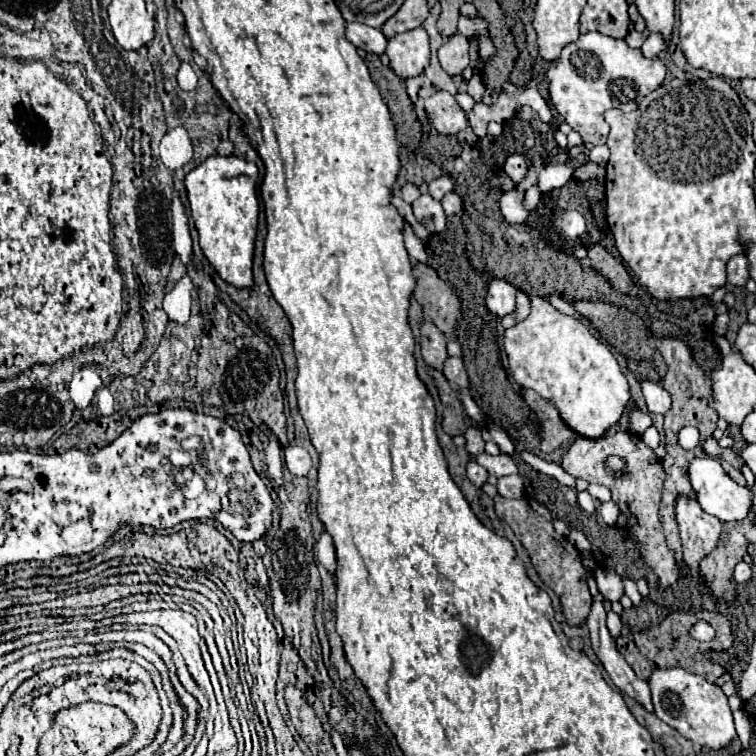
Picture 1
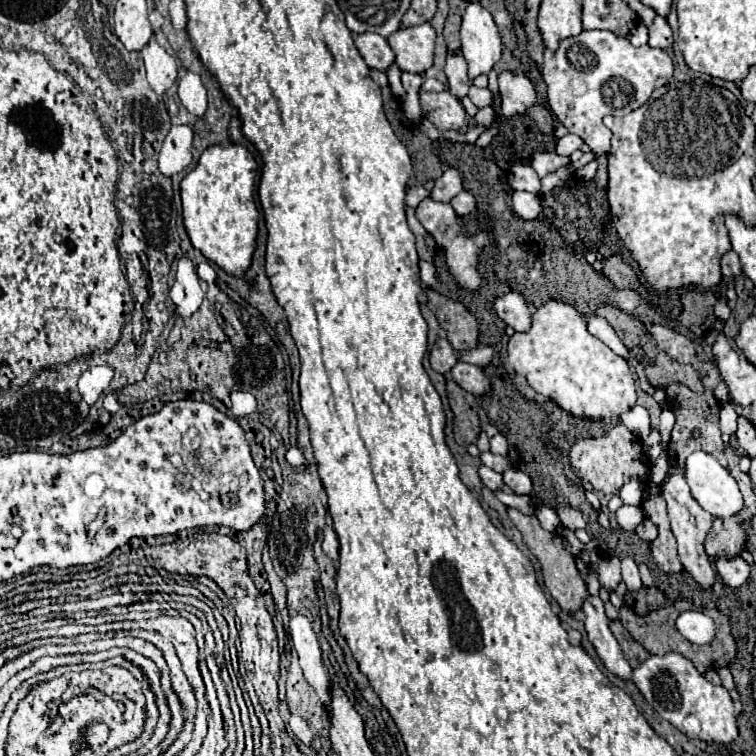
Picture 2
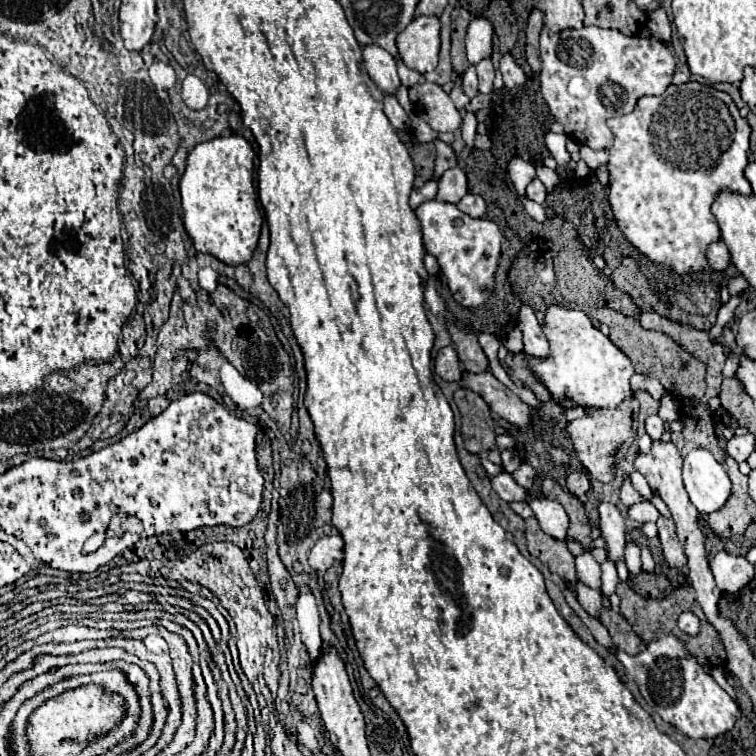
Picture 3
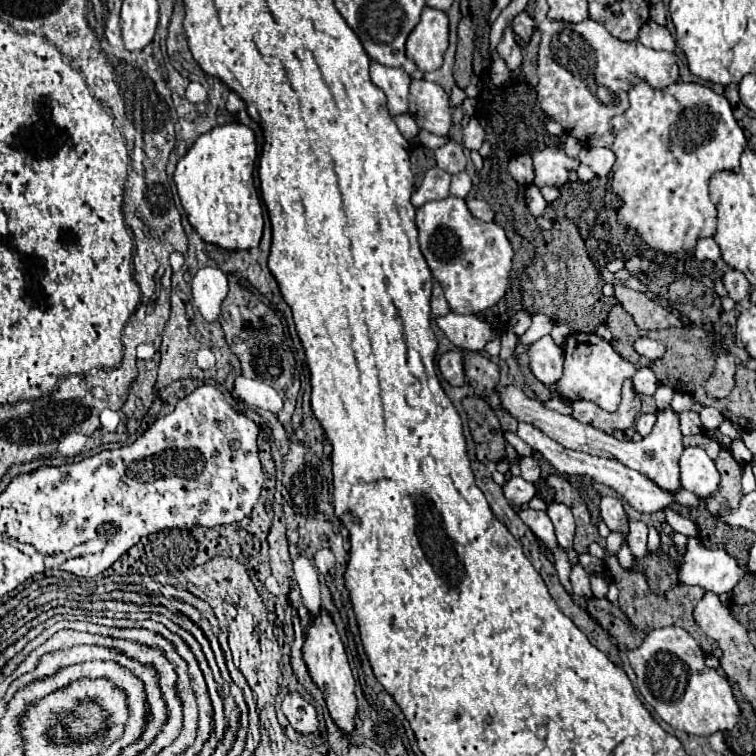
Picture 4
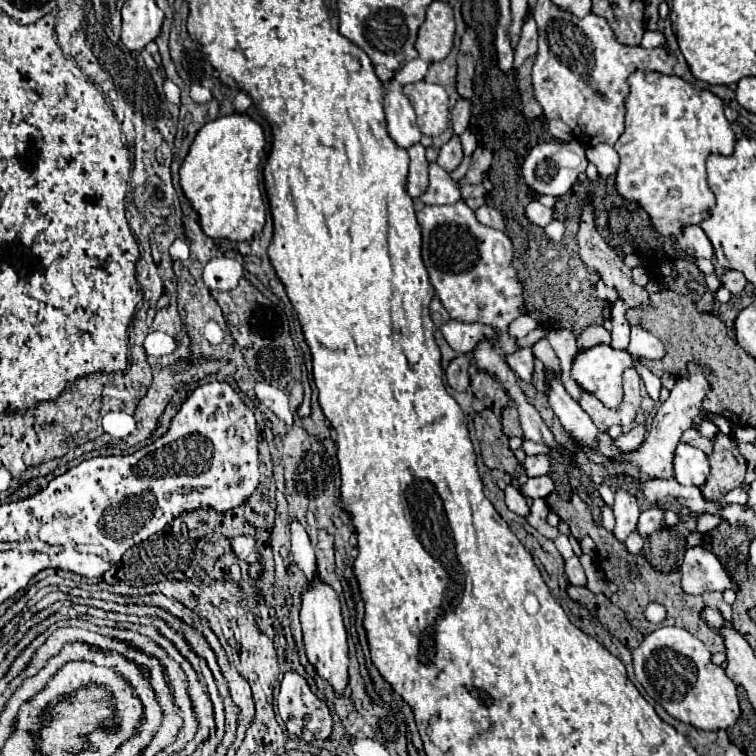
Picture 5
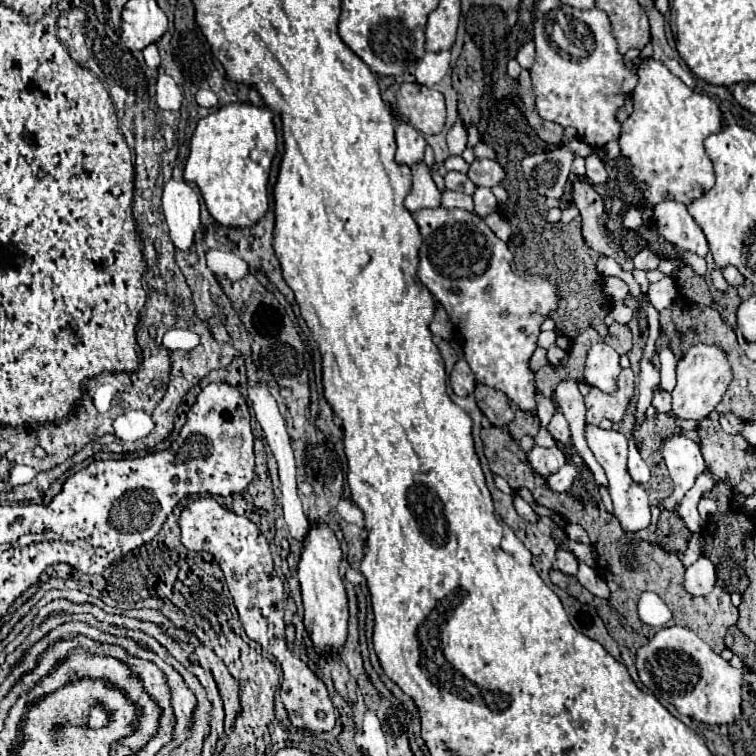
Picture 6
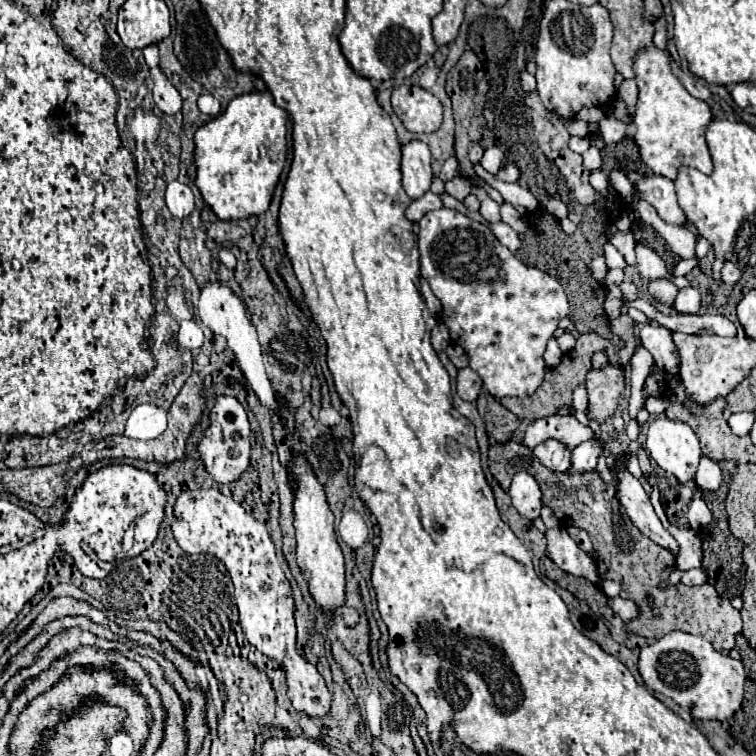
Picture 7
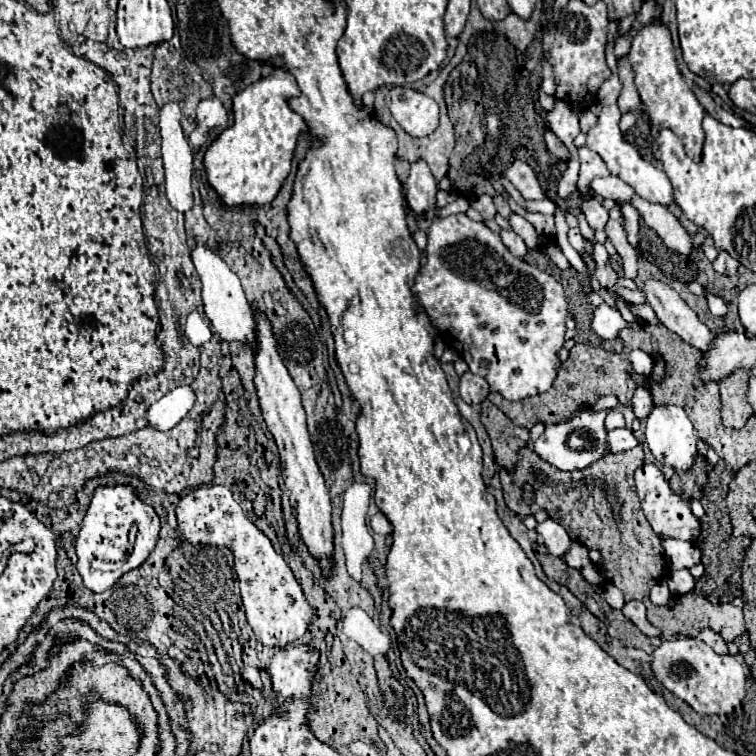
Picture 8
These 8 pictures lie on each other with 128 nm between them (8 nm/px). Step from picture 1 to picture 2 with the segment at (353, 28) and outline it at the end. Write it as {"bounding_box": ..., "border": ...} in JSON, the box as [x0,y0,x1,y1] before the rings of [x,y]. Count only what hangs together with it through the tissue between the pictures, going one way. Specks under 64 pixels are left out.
{"bounding_box":[354,34,396,74],"border":[[[358,34],[358,36],[354,36],[354,44],[360,50],[368,68],[374,68],[374,70],[380,70],[386,74],[388,68],[396,60],[392,48],[380,34]]]}

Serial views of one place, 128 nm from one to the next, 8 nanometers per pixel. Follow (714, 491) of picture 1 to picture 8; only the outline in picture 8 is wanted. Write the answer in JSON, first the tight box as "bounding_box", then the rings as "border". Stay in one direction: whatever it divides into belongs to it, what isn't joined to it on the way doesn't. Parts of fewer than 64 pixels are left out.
{"bounding_box":[646,406,696,470],"border":[[[654,406],[646,418],[646,442],[660,464],[688,470],[696,456],[694,426],[680,406]]]}

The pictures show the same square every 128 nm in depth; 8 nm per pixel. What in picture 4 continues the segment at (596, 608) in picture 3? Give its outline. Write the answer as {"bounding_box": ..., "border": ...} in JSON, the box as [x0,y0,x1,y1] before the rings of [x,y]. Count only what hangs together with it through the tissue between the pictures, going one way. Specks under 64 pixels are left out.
{"bounding_box":[570,564,592,598],"border":[[[574,564],[574,566],[572,566],[570,582],[572,582],[572,590],[574,590],[576,596],[580,596],[580,598],[590,598],[590,596],[592,596],[588,574],[586,574],[586,570],[584,570],[580,564]]]}

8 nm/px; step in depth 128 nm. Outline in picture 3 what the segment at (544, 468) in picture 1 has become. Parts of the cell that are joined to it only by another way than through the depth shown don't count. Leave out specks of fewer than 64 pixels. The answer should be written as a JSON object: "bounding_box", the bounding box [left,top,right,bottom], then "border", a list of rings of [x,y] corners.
{"bounding_box":[630,471,653,500],"border":[[[633,471],[630,477],[634,488],[636,488],[636,490],[638,490],[638,492],[640,492],[644,498],[650,500],[653,492],[644,476],[642,476],[642,474],[640,474],[638,471]]]}

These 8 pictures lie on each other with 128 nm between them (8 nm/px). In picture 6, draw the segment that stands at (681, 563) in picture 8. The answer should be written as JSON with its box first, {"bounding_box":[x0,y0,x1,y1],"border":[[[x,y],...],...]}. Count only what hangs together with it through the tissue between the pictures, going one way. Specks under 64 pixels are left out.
{"bounding_box":[586,426,650,532],"border":[[[590,426],[586,428],[586,440],[588,446],[592,450],[592,454],[596,456],[598,464],[604,468],[606,476],[608,476],[608,490],[614,502],[614,516],[620,520],[620,524],[624,526],[624,530],[628,532],[638,532],[650,526],[650,502],[648,502],[648,494],[644,492],[644,488],[640,484],[636,484],[630,474],[628,474],[628,440],[624,434],[616,432],[616,430],[602,430],[598,426]]]}

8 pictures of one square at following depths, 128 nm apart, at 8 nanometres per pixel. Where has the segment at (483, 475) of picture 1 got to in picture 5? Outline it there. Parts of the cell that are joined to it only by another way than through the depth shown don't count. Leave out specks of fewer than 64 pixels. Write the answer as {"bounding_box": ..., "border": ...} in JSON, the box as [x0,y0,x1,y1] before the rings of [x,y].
{"bounding_box":[522,476,554,498],"border":[[[538,476],[528,478],[528,482],[522,486],[522,494],[528,498],[546,498],[550,492],[554,492],[554,480],[550,476]]]}

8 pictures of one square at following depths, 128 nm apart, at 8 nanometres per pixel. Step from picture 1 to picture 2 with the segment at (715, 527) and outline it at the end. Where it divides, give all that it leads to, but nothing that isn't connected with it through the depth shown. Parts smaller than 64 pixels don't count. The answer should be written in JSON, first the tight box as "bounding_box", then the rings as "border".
{"bounding_box":[662,466,716,588],"border":[[[672,466],[670,470],[666,472],[666,480],[662,484],[662,494],[664,494],[664,500],[668,504],[668,516],[670,516],[670,522],[672,522],[672,532],[674,532],[674,538],[678,542],[678,556],[684,564],[684,570],[704,588],[712,588],[714,582],[716,582],[716,570],[714,570],[714,562],[706,556],[706,550],[704,550],[704,538],[706,538],[706,532],[710,530],[712,526],[712,516],[702,510],[698,506],[698,502],[692,498],[690,494],[690,488],[686,484],[686,478],[684,474],[676,472]]]}

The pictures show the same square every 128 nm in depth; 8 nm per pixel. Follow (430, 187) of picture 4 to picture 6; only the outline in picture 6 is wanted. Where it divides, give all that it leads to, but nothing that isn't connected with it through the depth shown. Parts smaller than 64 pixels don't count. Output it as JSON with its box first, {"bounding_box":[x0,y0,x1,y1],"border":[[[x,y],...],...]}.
{"bounding_box":[442,190,474,212],"border":[[[452,190],[442,192],[442,206],[446,206],[446,208],[462,208],[462,210],[474,212],[472,198],[462,194],[462,192],[452,192]]]}

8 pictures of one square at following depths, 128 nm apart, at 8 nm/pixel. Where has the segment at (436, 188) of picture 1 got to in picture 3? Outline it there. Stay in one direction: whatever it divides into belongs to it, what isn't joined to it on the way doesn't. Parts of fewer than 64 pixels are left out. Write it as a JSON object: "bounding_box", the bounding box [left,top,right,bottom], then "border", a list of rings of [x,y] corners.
{"bounding_box":[436,167,468,202],"border":[[[460,167],[450,168],[442,174],[440,178],[440,190],[438,190],[438,196],[436,200],[442,200],[442,202],[460,202],[460,198],[468,192],[468,180],[466,175]]]}

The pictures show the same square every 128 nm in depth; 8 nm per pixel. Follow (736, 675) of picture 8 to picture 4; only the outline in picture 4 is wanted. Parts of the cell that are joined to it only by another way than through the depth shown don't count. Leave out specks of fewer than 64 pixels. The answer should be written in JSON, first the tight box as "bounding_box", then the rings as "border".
{"bounding_box":[628,626,740,736],"border":[[[680,626],[652,630],[640,648],[628,652],[628,660],[638,676],[638,690],[656,714],[672,728],[694,736],[710,736],[718,730],[732,730],[740,708],[734,700],[730,682],[718,670],[704,664],[706,656],[698,642]]]}

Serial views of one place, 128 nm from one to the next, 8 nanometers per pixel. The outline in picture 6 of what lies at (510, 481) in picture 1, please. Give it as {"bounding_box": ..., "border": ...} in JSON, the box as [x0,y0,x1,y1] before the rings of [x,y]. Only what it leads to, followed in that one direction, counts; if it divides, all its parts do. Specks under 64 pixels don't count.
{"bounding_box":[528,446,566,476],"border":[[[534,446],[528,452],[528,460],[530,460],[530,466],[542,476],[556,474],[566,464],[566,456],[560,446],[552,446],[552,448]]]}

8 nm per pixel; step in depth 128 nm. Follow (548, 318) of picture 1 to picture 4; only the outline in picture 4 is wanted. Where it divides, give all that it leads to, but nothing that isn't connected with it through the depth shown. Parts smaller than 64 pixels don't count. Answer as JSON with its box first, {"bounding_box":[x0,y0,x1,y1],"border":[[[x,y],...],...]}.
{"bounding_box":[560,334,638,412],"border":[[[570,334],[564,346],[564,374],[560,378],[560,394],[568,400],[592,400],[606,412],[616,412],[620,406],[620,390],[624,378],[636,374],[638,366],[622,358],[610,342],[596,334]]]}

